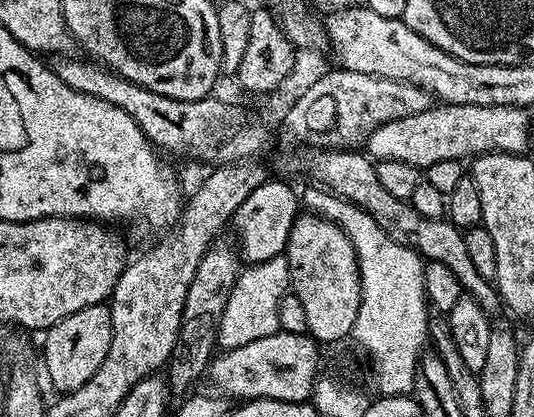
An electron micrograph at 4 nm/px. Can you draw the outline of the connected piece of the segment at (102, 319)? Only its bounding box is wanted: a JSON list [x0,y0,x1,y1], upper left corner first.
[44,303,112,393]

